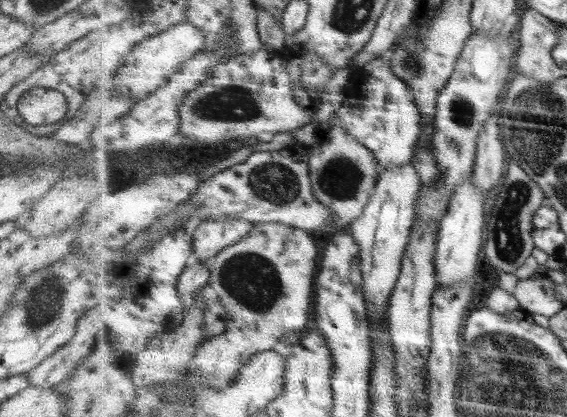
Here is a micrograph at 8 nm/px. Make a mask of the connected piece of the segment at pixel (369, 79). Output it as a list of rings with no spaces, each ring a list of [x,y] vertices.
[[[395,49],[387,51],[383,57],[369,63],[365,67],[365,108],[363,108],[363,118],[361,118],[361,106],[342,106],[337,112],[339,121],[343,127],[359,139],[359,142],[366,143],[374,153],[377,154],[379,173],[383,174],[388,168],[397,168],[412,164],[414,162],[417,146],[424,134],[422,128],[423,110],[419,107],[417,94],[411,90],[411,84],[407,80],[395,75],[394,64],[391,60],[395,56]]]

